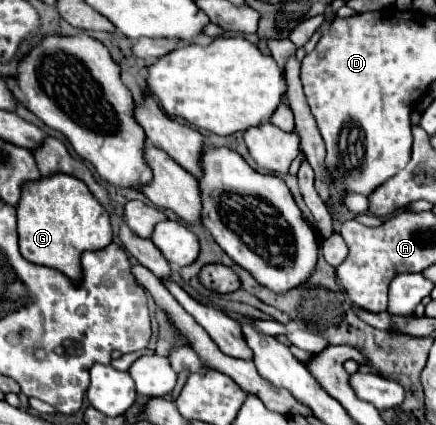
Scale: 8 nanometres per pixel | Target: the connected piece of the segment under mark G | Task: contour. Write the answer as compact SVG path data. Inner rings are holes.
M54 174L50 178L24 184L16 210L20 254L32 264L62 270L62 274L68 276L76 286L82 282L82 252L102 250L112 242L110 216L92 196L88 186L82 180L74 180L74 176Z

